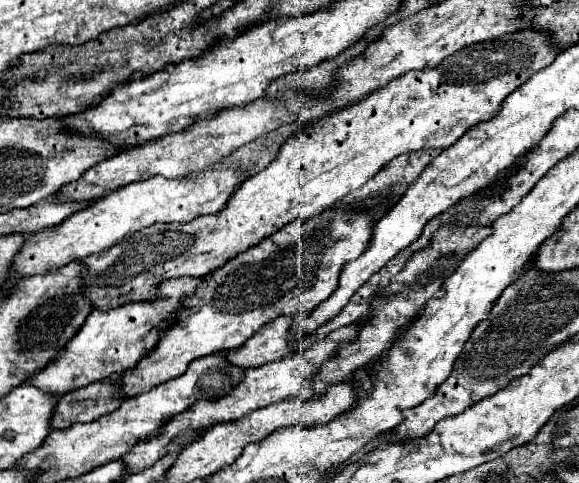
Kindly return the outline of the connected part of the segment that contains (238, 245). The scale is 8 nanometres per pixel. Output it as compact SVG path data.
M525 28L525 30L517 30L513 34L503 34L501 38L491 38L489 42L475 42L473 46L465 46L465 50L457 50L457 54L451 54L449 58L445 58L445 62L441 62L441 66L435 66L433 70L413 70L409 74L403 74L401 78L395 78L391 80L387 86L371 92L367 98L363 98L361 102L357 104L351 104L351 108L345 108L345 110L339 110L331 116L325 116L317 126L313 128L305 128L305 132L301 132L299 136L293 136L289 138L277 158L269 164L267 170L251 176L249 180L245 180L241 184L241 190L237 190L237 194L233 194L233 198L229 198L229 206L225 206L225 210L217 212L217 214L209 214L209 216L199 216L191 222L185 222L185 224L153 224L149 228L143 228L139 232L135 232L133 236L129 236L125 242L119 242L103 252L99 252L97 256L87 256L83 258L83 266L85 266L85 298L89 298L93 302L93 308L97 310L111 310L111 308L117 308L117 306L123 306L125 302L139 302L139 300L149 300L149 298L157 298L157 282L165 282L169 278L183 278L183 276L189 276L189 278L203 278L207 274L211 274L213 270L219 270L225 262L229 262L229 258L235 258L237 254L241 254L243 250L247 250L249 246L255 246L257 242L261 242L263 238L267 238L269 234L275 234L277 230L281 230L285 224L293 222L293 220L307 220L311 216L317 216L321 214L321 210L327 210L331 208L337 200L341 200L345 194L361 188L367 180L371 180L389 160L393 160L395 156L399 154L405 154L405 152L413 152L413 150L421 150L421 148L449 148L453 146L471 126L479 124L479 122L485 122L489 118L493 118L499 108L501 108L501 102L515 90L519 88L525 80L529 80L537 70L549 66L553 62L553 58L559 54L561 50L557 50L557 46L549 46L549 38L545 38L545 34L541 34L541 30L531 30L531 28Z

